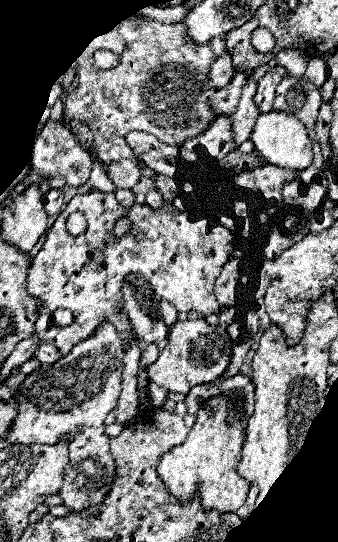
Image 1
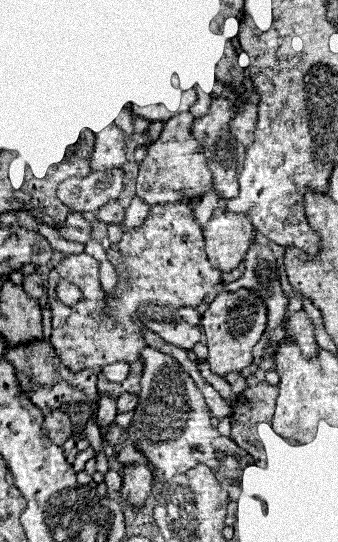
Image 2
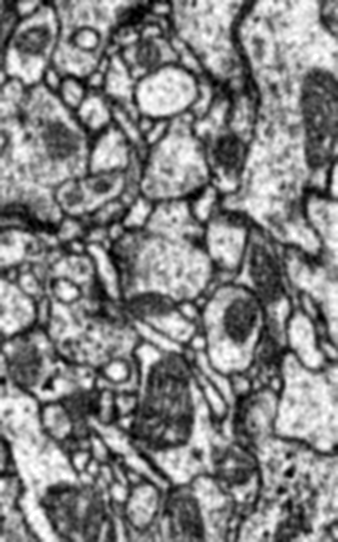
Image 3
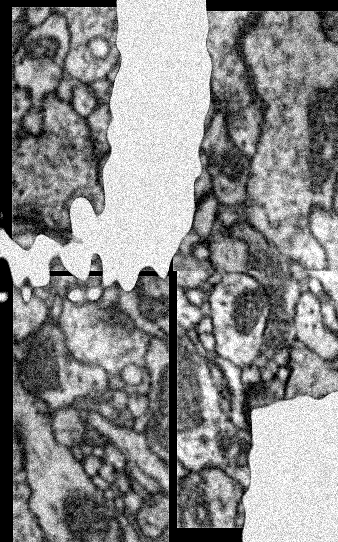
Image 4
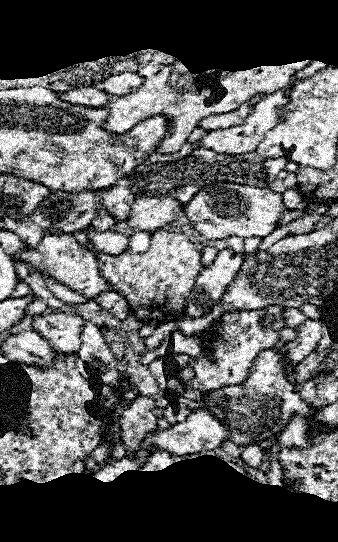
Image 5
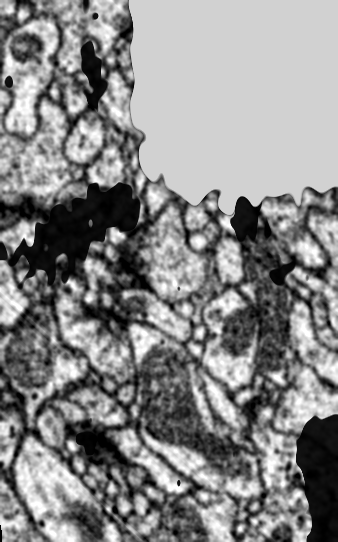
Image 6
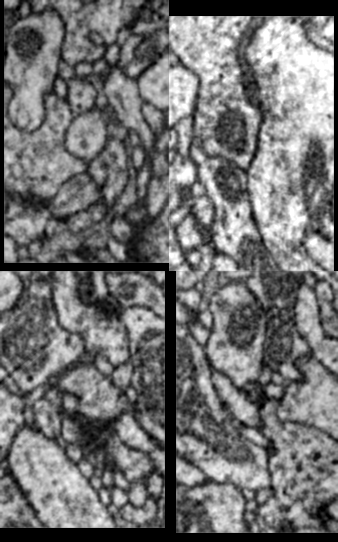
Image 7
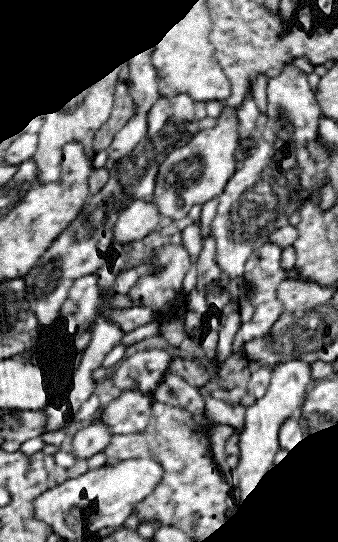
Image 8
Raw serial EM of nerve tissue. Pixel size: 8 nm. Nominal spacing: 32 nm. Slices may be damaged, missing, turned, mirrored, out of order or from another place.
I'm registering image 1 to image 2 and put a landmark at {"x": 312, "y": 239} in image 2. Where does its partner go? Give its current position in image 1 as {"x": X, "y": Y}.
{"x": 295, "y": 337}

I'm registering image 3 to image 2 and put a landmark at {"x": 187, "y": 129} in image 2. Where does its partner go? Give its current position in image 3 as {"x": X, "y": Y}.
{"x": 190, "y": 126}

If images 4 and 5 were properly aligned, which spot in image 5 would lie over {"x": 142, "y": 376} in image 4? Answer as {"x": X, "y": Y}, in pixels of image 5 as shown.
{"x": 269, "y": 312}

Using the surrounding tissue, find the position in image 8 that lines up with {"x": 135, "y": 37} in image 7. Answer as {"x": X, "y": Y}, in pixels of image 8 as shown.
{"x": 5, "y": 436}

